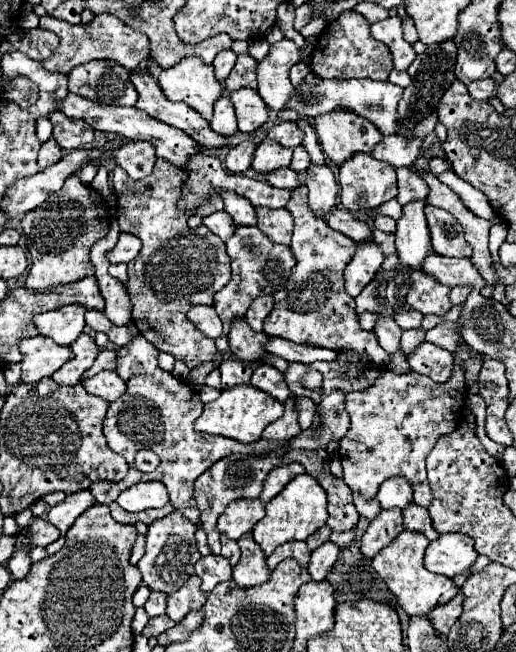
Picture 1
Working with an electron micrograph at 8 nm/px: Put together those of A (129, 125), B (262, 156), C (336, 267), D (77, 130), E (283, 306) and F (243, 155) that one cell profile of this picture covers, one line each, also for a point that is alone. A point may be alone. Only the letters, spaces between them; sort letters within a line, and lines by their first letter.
A
B
C E
D
F

